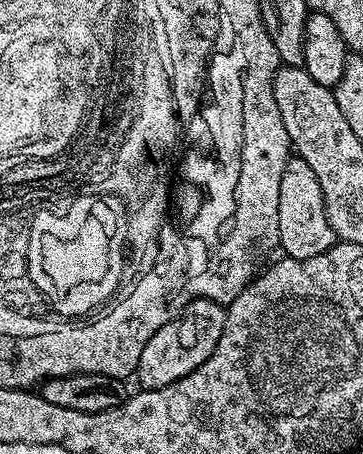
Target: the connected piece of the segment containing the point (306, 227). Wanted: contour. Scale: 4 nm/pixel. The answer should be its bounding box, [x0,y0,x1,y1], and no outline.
[276,156,336,258]

